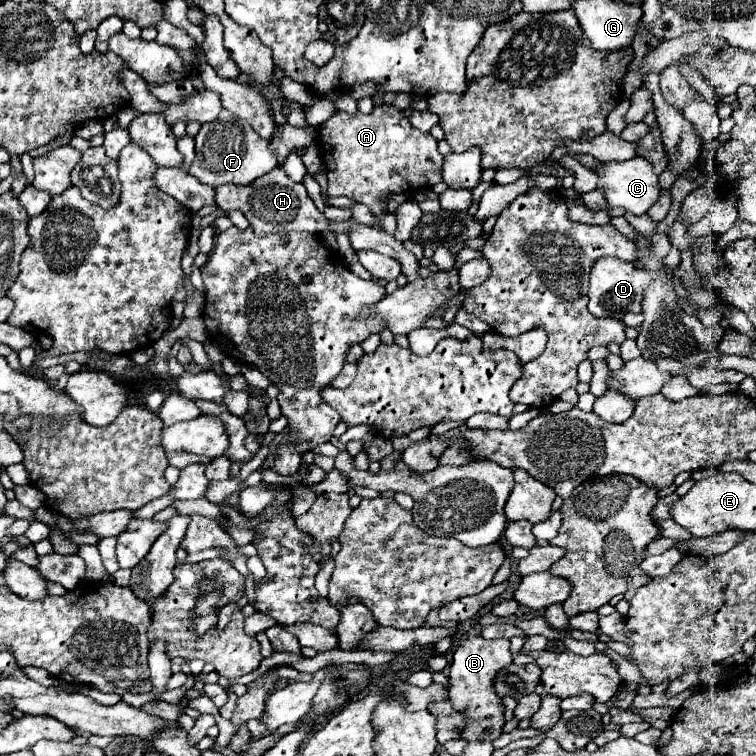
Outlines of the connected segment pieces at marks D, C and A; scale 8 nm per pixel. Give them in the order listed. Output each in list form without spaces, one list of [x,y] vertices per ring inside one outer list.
[[[604,257],[598,259],[590,271],[590,287],[588,287],[588,311],[594,317],[612,317],[622,321],[626,313],[640,313],[644,291],[650,287],[652,275],[646,269],[634,269],[632,263]]]
[[[634,157],[628,161],[612,161],[612,163],[604,163],[598,169],[598,177],[600,183],[598,187],[602,187],[606,191],[606,201],[608,207],[622,207],[634,215],[644,215],[648,213],[648,209],[658,201],[660,197],[660,183],[658,183],[658,175],[654,173],[652,165],[644,159],[644,157]]]
[[[392,105],[374,107],[370,115],[366,113],[342,113],[336,111],[328,121],[318,127],[318,145],[322,149],[322,161],[328,171],[328,191],[332,197],[348,197],[366,205],[376,215],[376,227],[384,219],[384,199],[392,193],[416,193],[428,189],[442,181],[442,161],[444,155],[438,151],[438,141],[430,133],[416,131],[404,113]]]

